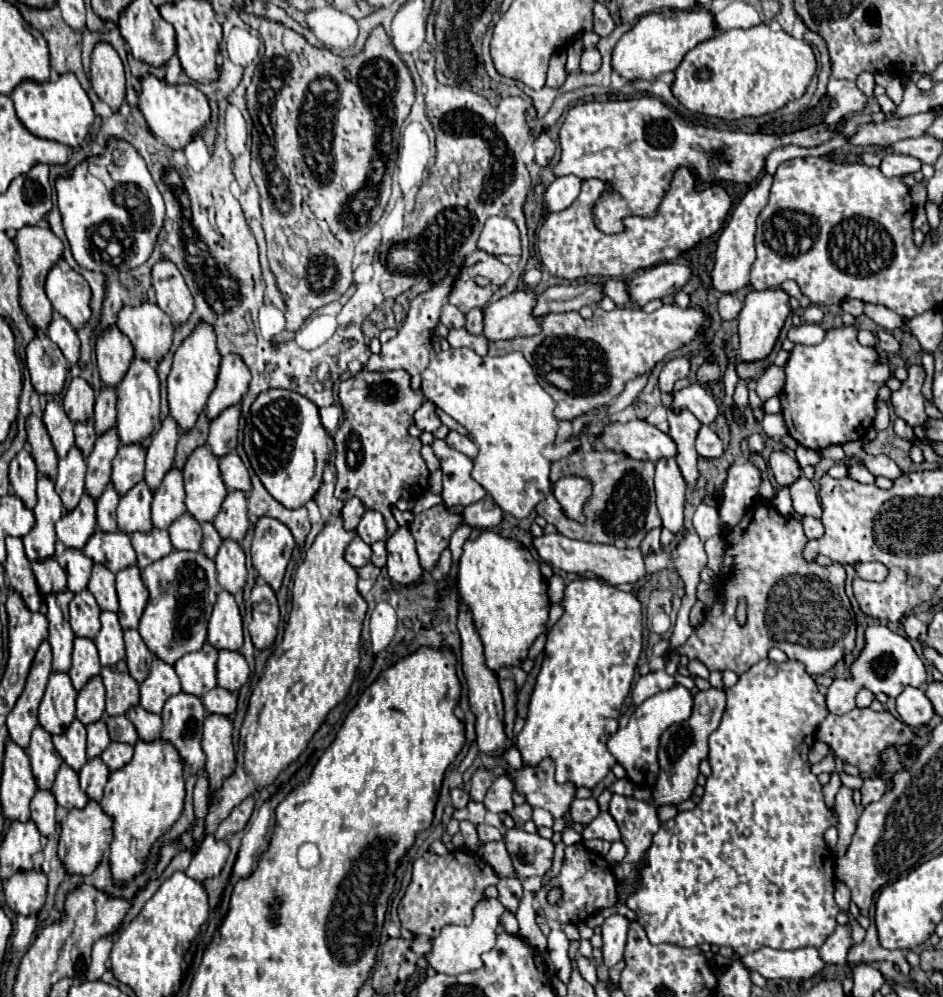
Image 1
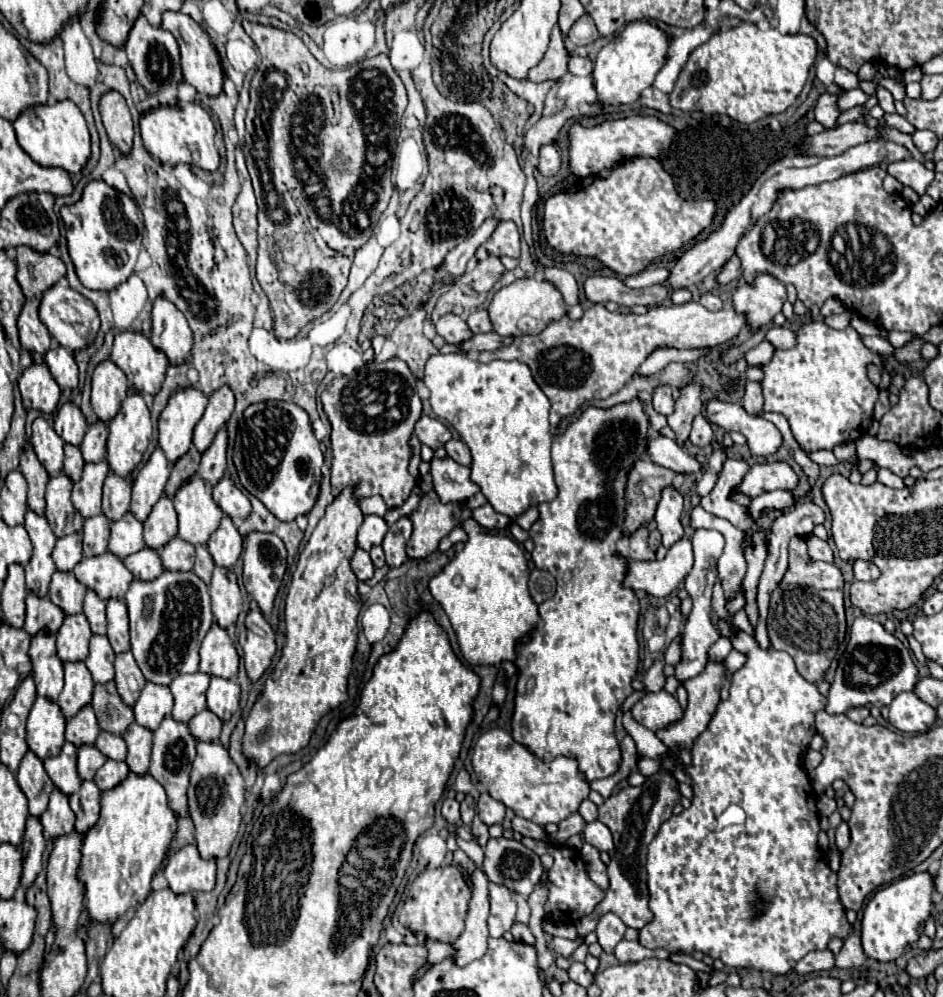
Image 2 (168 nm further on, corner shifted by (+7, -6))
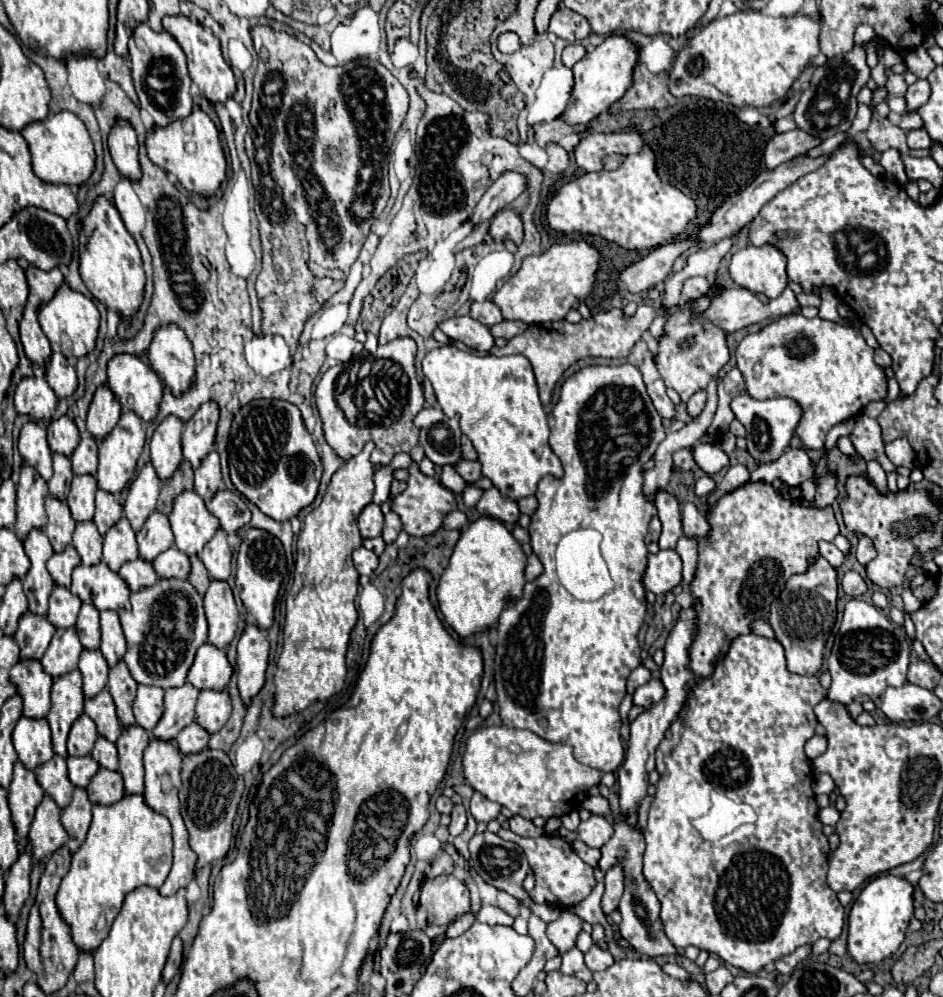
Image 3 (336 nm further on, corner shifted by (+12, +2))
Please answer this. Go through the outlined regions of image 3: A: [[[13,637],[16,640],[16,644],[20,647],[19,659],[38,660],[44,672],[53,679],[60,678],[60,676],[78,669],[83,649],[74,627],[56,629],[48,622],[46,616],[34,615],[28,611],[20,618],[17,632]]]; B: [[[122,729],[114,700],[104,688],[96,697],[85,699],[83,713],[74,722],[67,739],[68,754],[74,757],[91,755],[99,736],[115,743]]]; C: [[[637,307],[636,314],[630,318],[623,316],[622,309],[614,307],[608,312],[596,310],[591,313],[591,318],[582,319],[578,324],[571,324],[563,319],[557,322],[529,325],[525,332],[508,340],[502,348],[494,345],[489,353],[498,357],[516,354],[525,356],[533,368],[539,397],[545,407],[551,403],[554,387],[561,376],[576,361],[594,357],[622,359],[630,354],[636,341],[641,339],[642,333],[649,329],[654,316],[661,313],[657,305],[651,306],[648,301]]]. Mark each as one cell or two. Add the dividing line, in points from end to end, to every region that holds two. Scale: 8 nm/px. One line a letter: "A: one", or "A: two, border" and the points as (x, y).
A: two, border (56, 629), (48, 645), (39, 661)
B: two, border (83, 713), (95, 723), (95, 728), (99, 735)
C: one

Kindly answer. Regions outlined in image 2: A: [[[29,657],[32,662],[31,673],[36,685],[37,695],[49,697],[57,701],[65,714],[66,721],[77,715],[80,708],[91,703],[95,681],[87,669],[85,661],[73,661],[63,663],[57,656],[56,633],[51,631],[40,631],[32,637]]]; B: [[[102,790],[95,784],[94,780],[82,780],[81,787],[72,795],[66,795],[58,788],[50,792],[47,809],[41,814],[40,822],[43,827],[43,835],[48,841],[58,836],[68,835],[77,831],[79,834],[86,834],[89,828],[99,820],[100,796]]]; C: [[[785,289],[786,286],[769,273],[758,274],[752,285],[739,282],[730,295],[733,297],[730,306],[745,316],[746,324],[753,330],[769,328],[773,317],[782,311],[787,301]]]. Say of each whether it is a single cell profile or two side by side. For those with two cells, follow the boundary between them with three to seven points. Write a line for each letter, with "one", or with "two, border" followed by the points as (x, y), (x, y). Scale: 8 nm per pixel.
A: two, border (64, 663), (63, 686), (56, 700)
B: two, border (69, 795), (68, 804), (75, 817), (74, 827), (76, 830)
C: one

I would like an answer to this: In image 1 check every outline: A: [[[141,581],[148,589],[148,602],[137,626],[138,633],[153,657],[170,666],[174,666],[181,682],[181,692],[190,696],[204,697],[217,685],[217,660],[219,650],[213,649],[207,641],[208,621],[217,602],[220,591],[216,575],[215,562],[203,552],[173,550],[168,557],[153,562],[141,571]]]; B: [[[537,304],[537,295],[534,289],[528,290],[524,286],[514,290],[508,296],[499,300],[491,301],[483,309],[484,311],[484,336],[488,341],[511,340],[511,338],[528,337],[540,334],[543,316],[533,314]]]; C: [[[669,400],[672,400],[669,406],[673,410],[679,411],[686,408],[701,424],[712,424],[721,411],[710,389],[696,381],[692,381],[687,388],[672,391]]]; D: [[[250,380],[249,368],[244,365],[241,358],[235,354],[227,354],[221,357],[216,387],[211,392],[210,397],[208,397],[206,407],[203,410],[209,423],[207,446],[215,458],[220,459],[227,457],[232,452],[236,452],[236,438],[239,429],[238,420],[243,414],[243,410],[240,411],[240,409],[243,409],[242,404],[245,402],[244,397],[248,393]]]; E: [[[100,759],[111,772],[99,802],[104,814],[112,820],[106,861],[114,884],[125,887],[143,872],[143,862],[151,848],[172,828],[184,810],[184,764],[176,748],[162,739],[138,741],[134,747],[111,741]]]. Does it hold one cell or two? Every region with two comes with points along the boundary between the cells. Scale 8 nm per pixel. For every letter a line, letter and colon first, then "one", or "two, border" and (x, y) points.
A: two, border (206, 640), (197, 650), (186, 653), (174, 666)
B: one
C: one
D: two, border (241, 405), (230, 405), (209, 423)
E: two, border (134, 747), (132, 757), (111, 773)

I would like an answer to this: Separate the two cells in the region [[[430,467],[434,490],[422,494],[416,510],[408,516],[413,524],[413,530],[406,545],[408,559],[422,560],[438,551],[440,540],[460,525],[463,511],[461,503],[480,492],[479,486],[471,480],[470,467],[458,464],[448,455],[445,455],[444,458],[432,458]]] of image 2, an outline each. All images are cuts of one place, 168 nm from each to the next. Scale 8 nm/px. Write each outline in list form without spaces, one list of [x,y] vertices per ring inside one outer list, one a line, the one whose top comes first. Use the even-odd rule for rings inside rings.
[[[445,455],[430,460],[433,489],[444,503],[463,503],[480,492],[479,486],[471,480],[470,467],[458,464]]]
[[[434,490],[422,494],[415,511],[408,516],[413,524],[406,545],[408,559],[422,560],[438,551],[440,540],[460,525],[461,503],[444,503]]]

